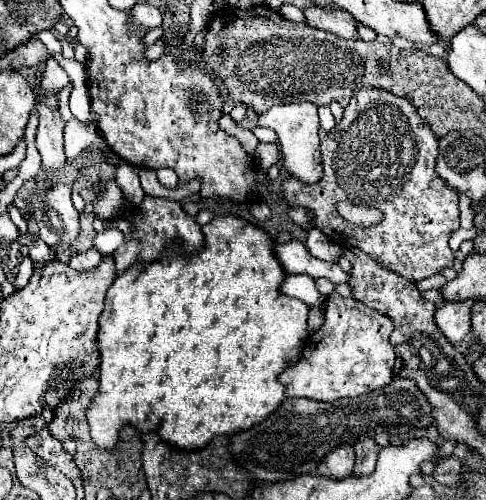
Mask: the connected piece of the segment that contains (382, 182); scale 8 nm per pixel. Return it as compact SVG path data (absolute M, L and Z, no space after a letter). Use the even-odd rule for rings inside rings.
M362 87L352 93L352 99L344 109L342 121L336 123L334 129L320 141L320 151L324 169L322 179L318 183L304 183L296 177L288 177L282 183L280 193L286 205L310 209L314 213L314 227L318 227L338 247L358 247L384 269L398 273L406 281L420 281L424 277L440 273L444 267L452 267L454 253L448 247L448 239L456 229L460 229L458 195L454 189L446 187L434 171L438 157L438 137L434 137L432 129L422 123L414 105L386 89ZM340 201L380 209L380 225L358 227L348 223L336 211L336 205Z

